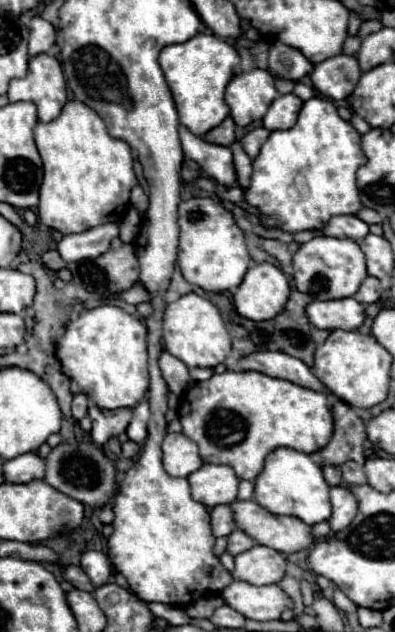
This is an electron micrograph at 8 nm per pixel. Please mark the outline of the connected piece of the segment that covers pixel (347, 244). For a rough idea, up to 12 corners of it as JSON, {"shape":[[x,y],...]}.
{"shape":[[313,238],[293,256],[299,292],[353,296],[367,276],[357,242]]}

